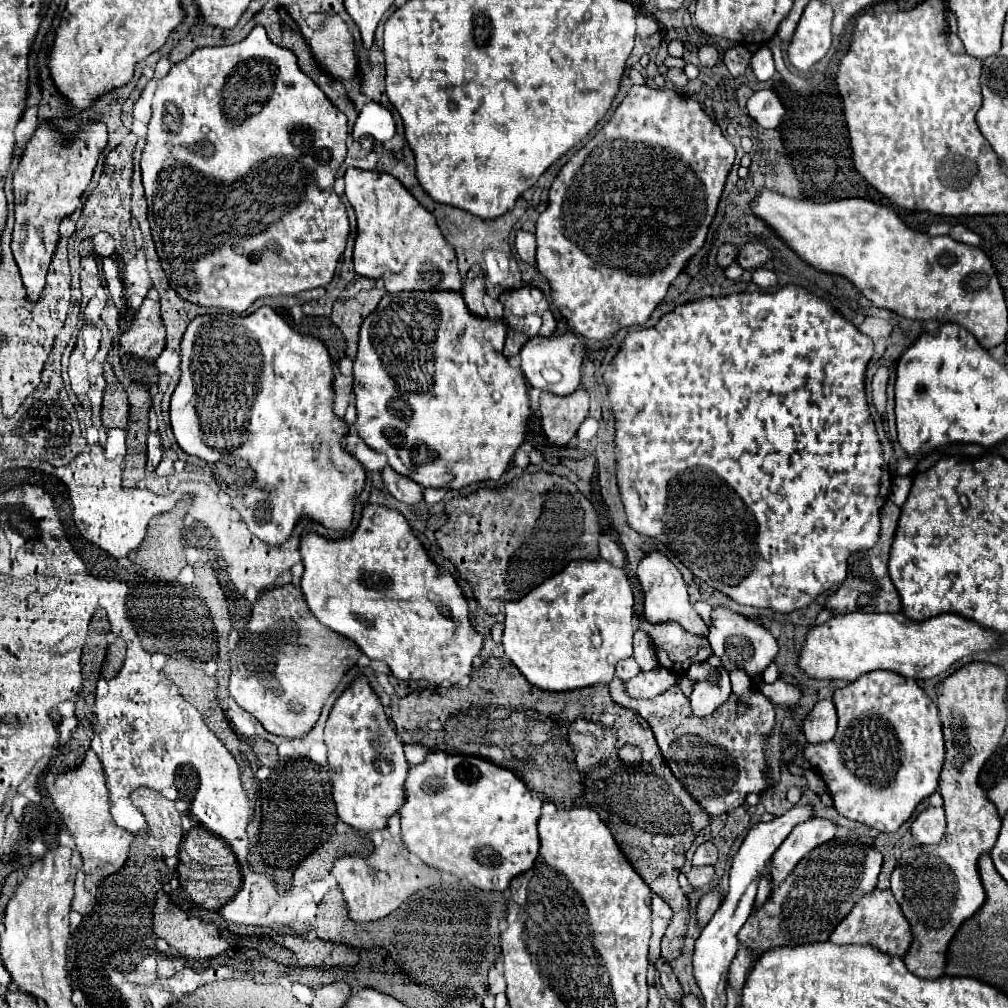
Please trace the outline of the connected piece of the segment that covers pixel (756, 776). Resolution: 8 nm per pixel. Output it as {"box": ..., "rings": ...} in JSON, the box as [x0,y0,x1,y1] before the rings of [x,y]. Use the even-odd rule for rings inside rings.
{"box":[610,671,776,815],"rings":[[[730,671],[732,695],[712,715],[696,717],[690,707],[690,699],[672,685],[662,695],[652,699],[630,699],[622,679],[610,681],[610,697],[614,703],[638,711],[652,727],[658,747],[672,769],[682,781],[688,793],[706,809],[710,815],[728,813],[744,805],[748,793],[764,793],[770,785],[768,771],[772,769],[766,761],[766,747],[770,737],[776,733],[776,711],[768,699],[752,685],[746,671]]]}

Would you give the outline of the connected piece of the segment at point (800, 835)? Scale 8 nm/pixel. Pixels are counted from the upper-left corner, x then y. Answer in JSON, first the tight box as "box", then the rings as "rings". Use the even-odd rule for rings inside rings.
{"box":[772,817,838,885],"rings":[[[814,817],[804,823],[798,823],[772,857],[772,885],[786,879],[786,875],[806,853],[830,841],[836,835],[836,829],[838,825],[824,817]]]}

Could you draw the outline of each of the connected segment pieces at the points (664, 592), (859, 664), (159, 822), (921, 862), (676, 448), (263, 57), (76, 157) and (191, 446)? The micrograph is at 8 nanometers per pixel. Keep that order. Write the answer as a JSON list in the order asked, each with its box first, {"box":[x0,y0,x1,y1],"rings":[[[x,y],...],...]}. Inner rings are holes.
[{"box":[636,551,706,637],"rings":[[[652,551],[648,555],[644,555],[638,563],[636,575],[640,579],[642,591],[644,591],[644,617],[652,623],[666,623],[666,621],[676,621],[682,627],[686,627],[692,633],[704,635],[706,637],[706,623],[698,617],[698,613],[694,611],[692,603],[688,601],[688,591],[686,591],[686,583],[680,575],[680,571],[674,567],[674,563],[664,557],[658,551]]]},{"box":[800,613,1006,681],"rings":[[[846,613],[832,617],[828,623],[812,627],[806,635],[806,643],[800,653],[800,667],[816,677],[816,679],[844,679],[844,681],[856,681],[860,675],[884,669],[894,671],[908,679],[932,679],[940,673],[944,673],[950,665],[954,665],[958,659],[970,655],[972,651],[996,651],[1000,647],[1006,647],[1000,643],[1000,633],[992,629],[984,629],[976,621],[970,621],[956,613],[942,613],[938,617],[932,617],[928,621],[912,621],[904,613]]]},{"box":[130,787,184,847],"rings":[[[138,787],[130,793],[130,799],[134,807],[146,817],[150,835],[156,837],[158,841],[166,839],[170,847],[182,843],[184,829],[182,829],[182,819],[180,811],[176,809],[176,803],[162,797],[158,791],[148,789],[148,787]]]},{"box":[890,663,1006,979],"rings":[[[966,663],[942,681],[936,701],[946,747],[946,761],[940,773],[946,833],[936,845],[906,849],[890,877],[890,889],[912,927],[912,945],[904,955],[904,963],[922,979],[938,979],[944,975],[944,955],[952,935],[960,923],[974,915],[984,903],[978,857],[990,853],[994,847],[1000,831],[1000,815],[980,787],[978,778],[1006,729],[1006,673],[992,663]]]},{"box":[604,285,892,611],"rings":[[[784,285],[778,287],[774,291],[756,291],[756,293],[742,293],[742,295],[726,295],[726,297],[706,297],[700,301],[692,301],[686,305],[676,307],[674,311],[666,313],[660,317],[660,321],[650,327],[650,329],[642,329],[642,331],[630,331],[626,335],[626,339],[622,341],[616,357],[610,361],[606,373],[604,373],[604,385],[608,389],[608,399],[610,399],[610,407],[614,413],[614,423],[616,423],[616,433],[614,433],[614,451],[616,451],[616,477],[618,477],[618,491],[626,509],[626,517],[628,517],[628,525],[646,537],[654,537],[660,543],[664,543],[674,557],[680,559],[680,563],[684,567],[688,567],[696,577],[700,577],[702,581],[706,581],[710,587],[730,595],[736,603],[740,605],[754,605],[754,607],[770,607],[774,611],[796,611],[796,609],[804,609],[808,607],[820,593],[838,587],[844,579],[846,579],[846,565],[848,565],[848,557],[854,551],[860,549],[870,549],[874,547],[874,543],[878,541],[878,533],[880,533],[880,507],[886,503],[886,495],[890,493],[890,489],[884,493],[884,485],[888,483],[888,487],[892,487],[892,479],[888,473],[888,465],[884,461],[884,451],[882,451],[882,441],[876,433],[876,425],[870,417],[870,409],[868,409],[868,401],[866,401],[866,391],[864,391],[864,381],[866,381],[866,365],[872,359],[872,339],[862,335],[852,323],[848,323],[828,301],[812,295],[810,291],[798,287],[798,285]]]},{"box":[142,25,350,313],"rings":[[[256,25],[252,33],[228,47],[204,47],[196,49],[184,61],[174,63],[170,73],[158,81],[154,103],[152,103],[152,119],[148,125],[146,147],[142,153],[142,183],[148,199],[148,221],[152,227],[152,237],[156,243],[156,251],[166,271],[170,287],[186,301],[202,307],[220,307],[236,313],[246,311],[252,301],[268,295],[296,295],[300,291],[316,289],[328,285],[334,277],[340,255],[346,249],[350,221],[340,197],[334,191],[334,177],[338,167],[346,157],[346,137],[348,137],[348,119],[342,111],[338,111],[330,99],[320,91],[320,87],[300,71],[296,55],[290,49],[274,45],[266,29]]]},{"box":[12,119,108,301],"rings":[[[88,119],[80,123],[76,133],[62,133],[50,121],[38,125],[36,133],[28,141],[20,165],[14,173],[14,233],[12,233],[12,253],[20,267],[24,287],[30,301],[38,301],[44,289],[48,265],[52,261],[58,243],[58,225],[64,217],[72,215],[80,197],[92,181],[96,161],[106,147],[108,131],[106,123],[100,119]]]},{"box":[170,307,366,545],"rings":[[[260,307],[254,313],[244,315],[244,317],[226,315],[226,313],[202,315],[198,319],[194,319],[184,333],[180,369],[182,369],[180,383],[178,383],[178,387],[172,395],[172,401],[170,401],[172,433],[178,441],[178,445],[182,447],[182,451],[186,451],[188,455],[196,455],[208,463],[208,467],[214,473],[216,483],[232,499],[232,507],[242,515],[242,521],[248,525],[248,529],[258,539],[262,539],[268,545],[282,545],[290,539],[290,535],[300,519],[312,519],[312,521],[324,525],[328,531],[346,531],[352,525],[354,505],[366,485],[366,469],[350,451],[346,451],[342,447],[342,439],[348,437],[350,427],[344,419],[336,417],[332,411],[332,405],[334,405],[334,387],[332,387],[334,361],[320,339],[310,337],[310,335],[300,335],[270,307]],[[278,343],[282,343],[282,347],[286,347],[286,351],[294,351],[294,355],[262,355],[262,347],[278,347]]]}]

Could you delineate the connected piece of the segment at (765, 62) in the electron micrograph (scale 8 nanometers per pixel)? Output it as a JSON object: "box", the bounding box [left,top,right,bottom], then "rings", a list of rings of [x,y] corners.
{"box":[752,45,774,81],"rings":[[[762,45],[754,55],[752,55],[752,71],[756,75],[758,81],[768,81],[774,73],[774,59],[772,59],[772,51],[768,45]]]}

